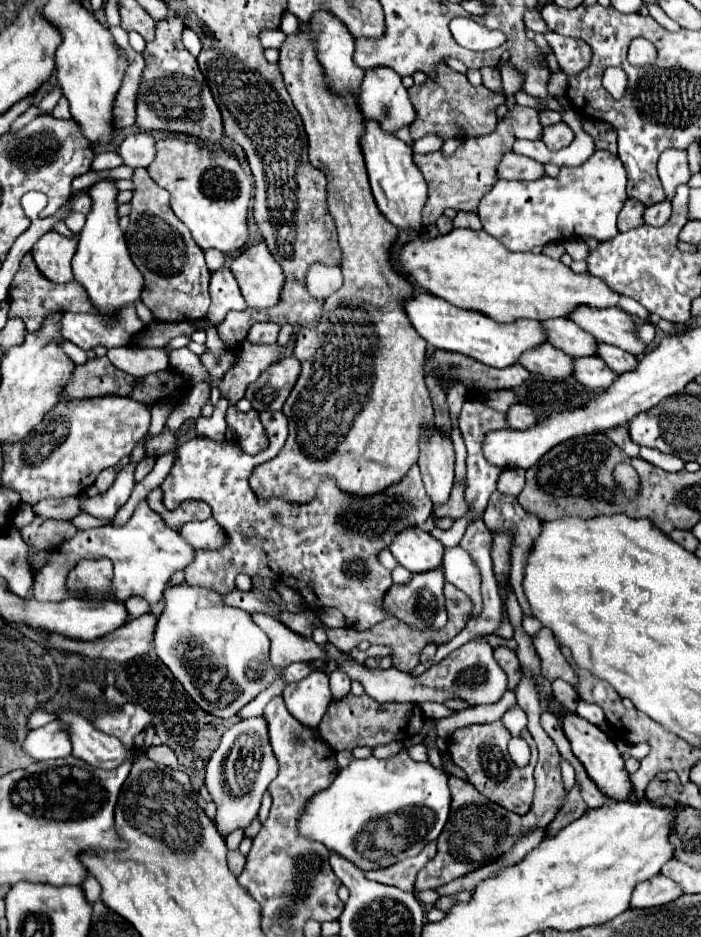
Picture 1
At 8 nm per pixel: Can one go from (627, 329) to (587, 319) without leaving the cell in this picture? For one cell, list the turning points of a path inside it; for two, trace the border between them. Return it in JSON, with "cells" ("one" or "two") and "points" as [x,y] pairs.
{"cells":"one","points":[[613,329]]}

